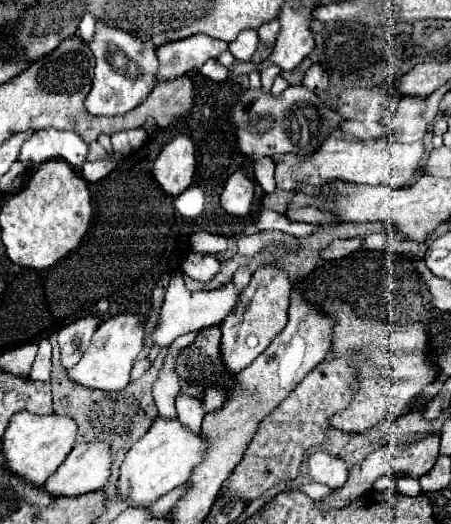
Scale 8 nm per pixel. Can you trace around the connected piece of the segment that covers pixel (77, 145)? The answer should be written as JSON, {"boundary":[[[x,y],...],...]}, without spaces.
{"boundary":[[[41,129],[23,143],[19,159],[25,165],[39,165],[49,159],[63,159],[71,167],[81,167],[85,163],[87,143],[71,131]]]}

